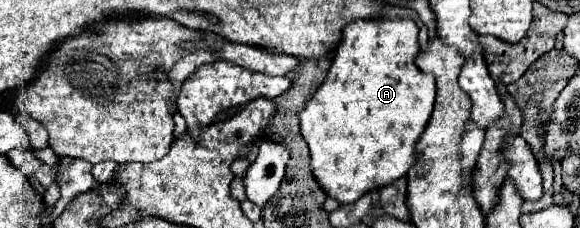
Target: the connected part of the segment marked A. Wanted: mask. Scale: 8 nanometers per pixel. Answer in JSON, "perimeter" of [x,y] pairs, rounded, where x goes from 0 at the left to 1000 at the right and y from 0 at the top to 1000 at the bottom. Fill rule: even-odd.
{"perimeter":[[[707,83],[607,92],[593,127],[559,364],[517,496],[517,583],[531,627],[538,759],[555,838],[586,899],[617,882],[638,829],[672,811],[697,776],[717,715],[717,627],[738,548],[752,425],[748,329],[728,320],[714,276],[721,224],[721,118]]]}

